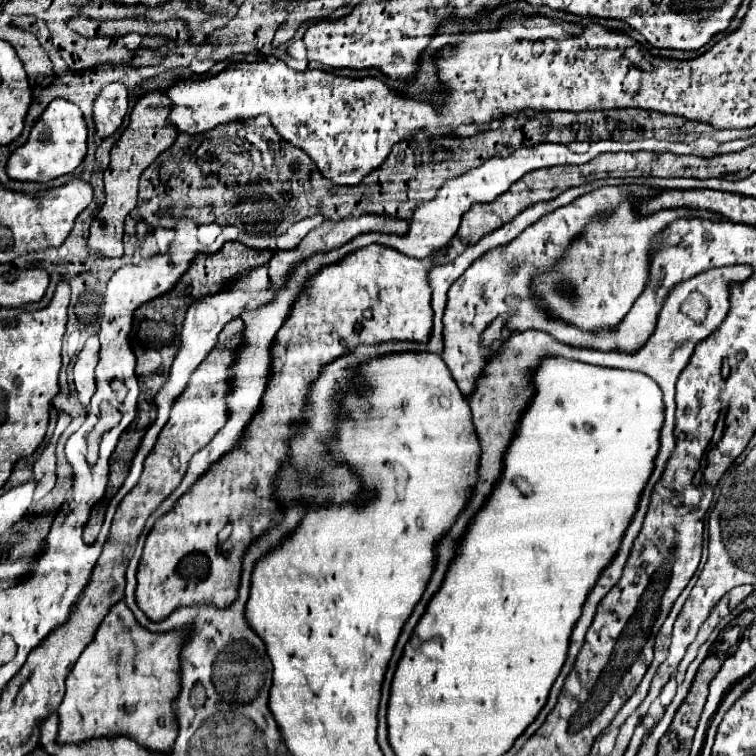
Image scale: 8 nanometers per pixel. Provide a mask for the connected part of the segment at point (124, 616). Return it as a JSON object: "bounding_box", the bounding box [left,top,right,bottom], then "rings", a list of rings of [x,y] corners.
{"bounding_box":[57,602,189,754],"rings":[[[117,602],[105,622],[99,626],[95,634],[95,642],[83,650],[81,658],[73,666],[71,674],[67,676],[67,692],[63,696],[61,706],[57,708],[59,714],[59,732],[57,744],[81,744],[91,738],[117,738],[129,736],[141,746],[151,752],[169,754],[175,738],[179,734],[173,702],[181,690],[181,648],[189,638],[189,630],[173,630],[167,634],[147,632],[143,626],[135,622],[135,616],[125,606],[125,602]]]}

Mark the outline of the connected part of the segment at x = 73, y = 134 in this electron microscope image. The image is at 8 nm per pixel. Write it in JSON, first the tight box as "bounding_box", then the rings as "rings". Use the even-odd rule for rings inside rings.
{"bounding_box":[5,98,87,182],"rings":[[[57,98],[45,108],[43,116],[33,126],[27,144],[23,144],[19,150],[11,154],[5,170],[11,180],[49,182],[53,178],[71,174],[85,158],[85,152],[87,152],[87,126],[79,106],[69,100]],[[43,130],[45,130],[45,138],[43,138]]]}

